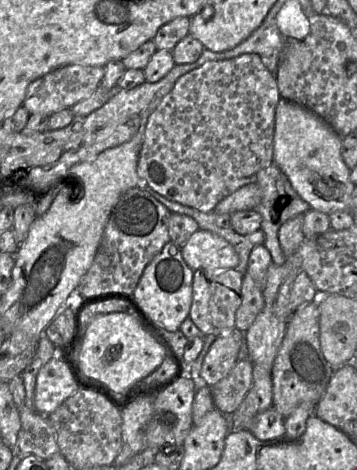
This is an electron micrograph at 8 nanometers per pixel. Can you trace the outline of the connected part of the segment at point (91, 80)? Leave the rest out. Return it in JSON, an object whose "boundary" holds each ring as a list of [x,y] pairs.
{"boundary":[[[66,65],[57,68],[31,82],[27,88],[23,106],[30,114],[52,114],[70,109],[89,97],[100,85],[105,69],[102,66]]]}

